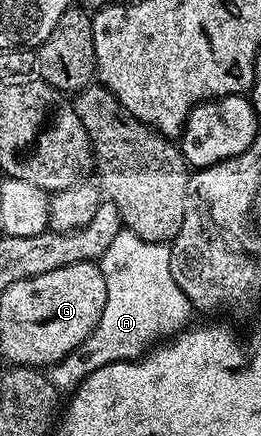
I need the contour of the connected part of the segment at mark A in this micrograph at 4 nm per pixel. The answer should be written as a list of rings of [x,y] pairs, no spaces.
[[[127,229],[120,230],[118,237],[110,241],[110,249],[98,261],[106,281],[106,305],[92,335],[63,364],[68,389],[75,388],[90,373],[108,363],[141,358],[153,345],[175,336],[193,322],[193,305],[186,293],[178,289],[174,273],[170,273],[171,252],[169,244],[142,241],[142,237]]]

